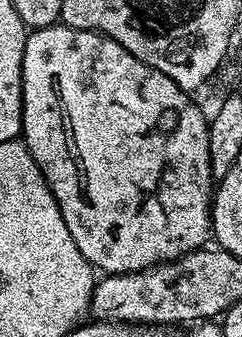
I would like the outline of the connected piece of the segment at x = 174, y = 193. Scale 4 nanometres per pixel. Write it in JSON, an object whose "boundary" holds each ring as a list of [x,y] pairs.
{"boundary":[[[56,23],[50,28],[38,28],[24,37],[21,49],[21,130],[31,158],[39,166],[75,246],[92,264],[94,269],[110,276],[144,272],[147,268],[167,260],[178,260],[186,252],[195,252],[211,236],[211,205],[215,191],[215,181],[211,170],[211,150],[209,149],[209,120],[201,113],[201,108],[192,100],[190,93],[181,88],[167,74],[147,66],[135,54],[131,54],[119,42],[100,32],[84,32],[78,28],[69,28],[63,23]]]}

